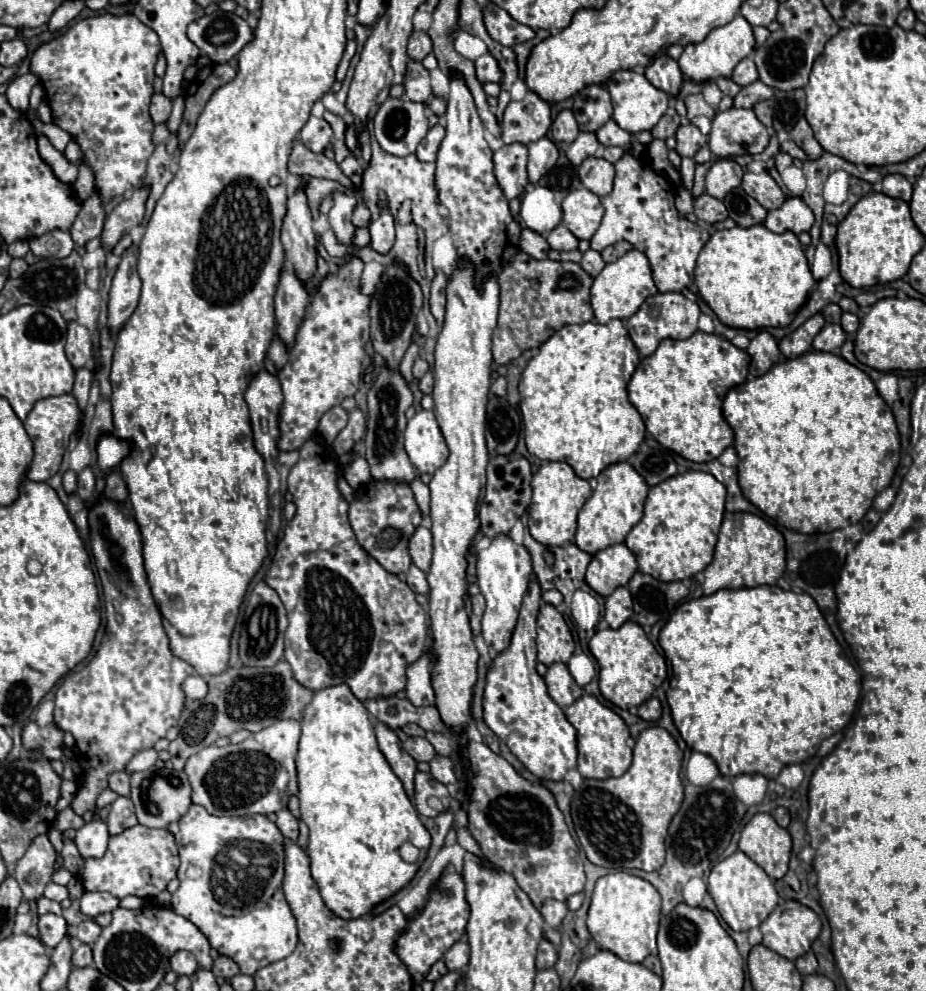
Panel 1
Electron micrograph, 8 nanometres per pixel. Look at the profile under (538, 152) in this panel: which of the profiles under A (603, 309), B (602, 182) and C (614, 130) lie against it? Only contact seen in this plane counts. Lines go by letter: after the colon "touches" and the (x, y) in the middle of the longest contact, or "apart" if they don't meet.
A: apart
B: apart
C: apart

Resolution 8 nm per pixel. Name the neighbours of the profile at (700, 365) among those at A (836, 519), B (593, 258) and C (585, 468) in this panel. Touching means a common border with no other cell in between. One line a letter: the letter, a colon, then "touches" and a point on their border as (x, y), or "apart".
A: touches (722, 411)
B: apart
C: touches (632, 403)

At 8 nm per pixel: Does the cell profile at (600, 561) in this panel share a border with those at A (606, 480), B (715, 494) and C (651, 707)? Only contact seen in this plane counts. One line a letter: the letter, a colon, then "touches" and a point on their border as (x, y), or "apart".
A: touches (607, 546)
B: touches (633, 555)
C: apart

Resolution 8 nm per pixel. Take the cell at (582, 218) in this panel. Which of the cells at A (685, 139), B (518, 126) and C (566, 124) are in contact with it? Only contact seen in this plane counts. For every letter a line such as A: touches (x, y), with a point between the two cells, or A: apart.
A: apart
B: apart
C: apart

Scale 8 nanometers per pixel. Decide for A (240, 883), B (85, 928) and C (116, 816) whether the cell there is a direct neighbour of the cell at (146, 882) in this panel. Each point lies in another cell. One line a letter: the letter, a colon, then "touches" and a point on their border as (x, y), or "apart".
A: touches (178, 855)
B: apart
C: touches (125, 829)

